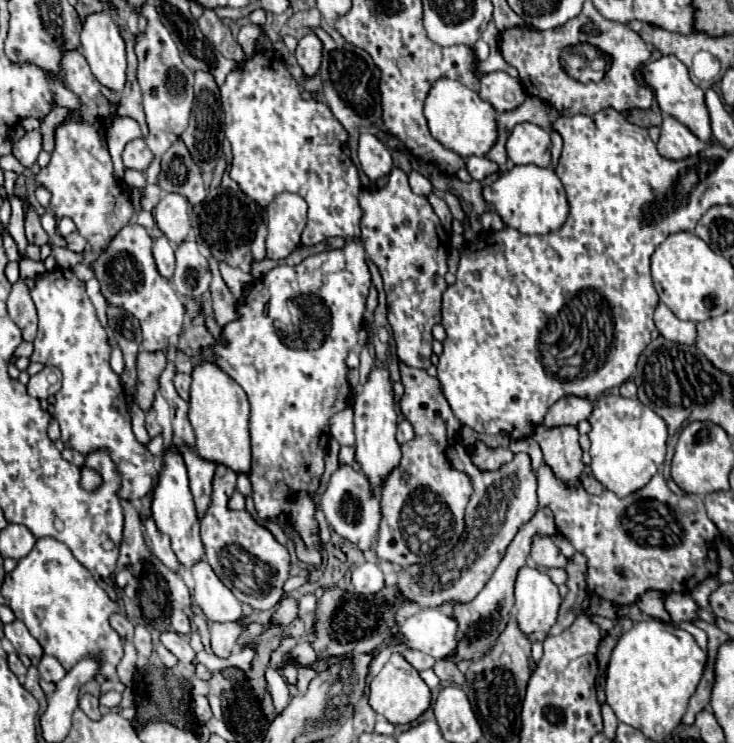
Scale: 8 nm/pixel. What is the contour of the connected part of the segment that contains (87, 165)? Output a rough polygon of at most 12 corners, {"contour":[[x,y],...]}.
{"contour":[[79,49],[61,79],[79,107],[35,181],[101,255],[135,215],[105,139],[117,93]]}

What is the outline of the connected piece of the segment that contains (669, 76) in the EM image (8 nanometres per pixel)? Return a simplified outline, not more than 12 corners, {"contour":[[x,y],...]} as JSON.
{"contour":[[672,55],[645,65],[642,80],[663,113],[711,141],[705,93]]}

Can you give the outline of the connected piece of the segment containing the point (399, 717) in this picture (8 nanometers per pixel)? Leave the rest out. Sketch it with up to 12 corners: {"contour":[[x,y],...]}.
{"contour":[[399,653],[369,687],[369,705],[393,725],[413,723],[429,687]]}

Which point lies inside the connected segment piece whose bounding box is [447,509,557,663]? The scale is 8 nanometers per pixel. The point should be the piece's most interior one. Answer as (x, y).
(479, 622)

